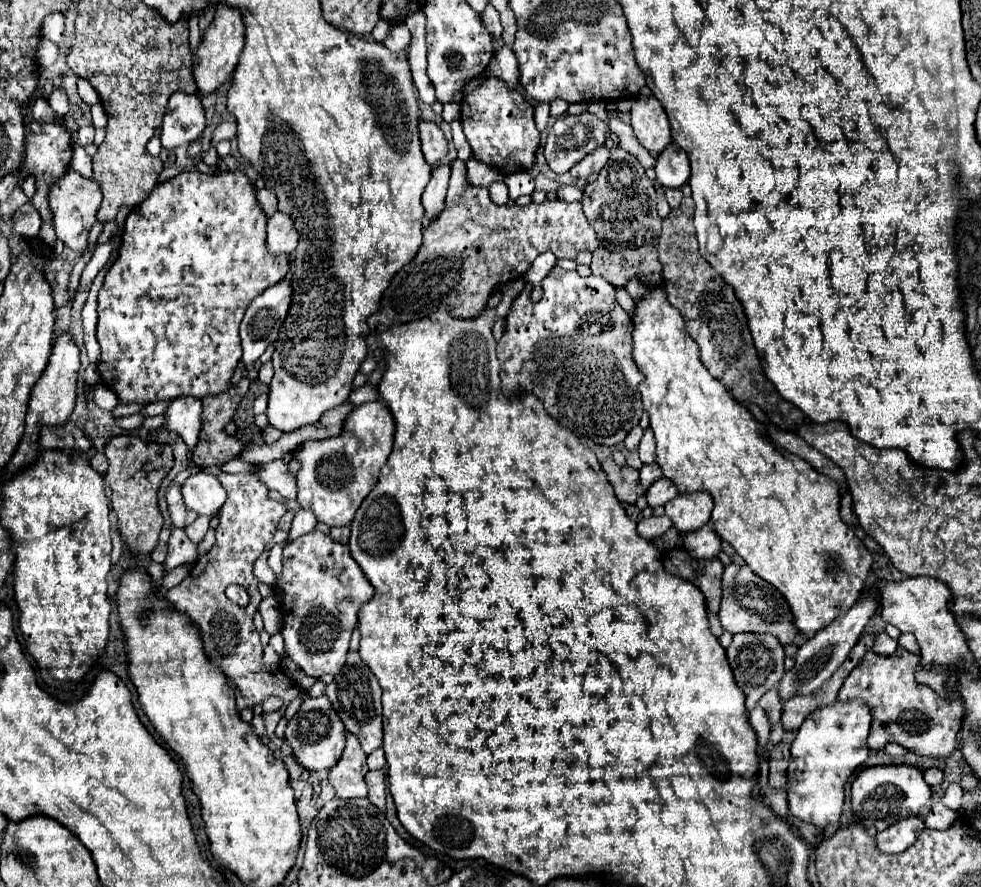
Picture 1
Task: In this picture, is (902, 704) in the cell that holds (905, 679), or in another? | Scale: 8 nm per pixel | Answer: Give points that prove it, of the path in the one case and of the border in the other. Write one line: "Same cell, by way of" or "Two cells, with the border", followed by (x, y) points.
Same cell, by way of (909, 686)

